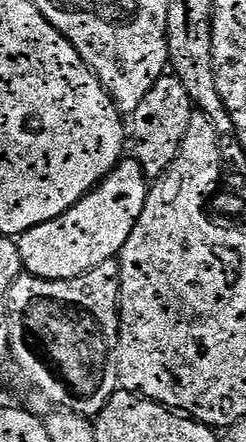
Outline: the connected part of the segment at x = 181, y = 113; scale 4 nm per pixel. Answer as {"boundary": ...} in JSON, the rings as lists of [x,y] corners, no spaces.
{"boundary":[[[163,74],[154,81],[129,117],[128,128],[132,133],[132,144],[134,140],[134,156],[142,163],[143,170],[150,178],[161,176],[167,166],[174,161],[180,142],[184,138],[184,130],[188,130],[191,111],[190,96],[178,81],[178,77]]]}

